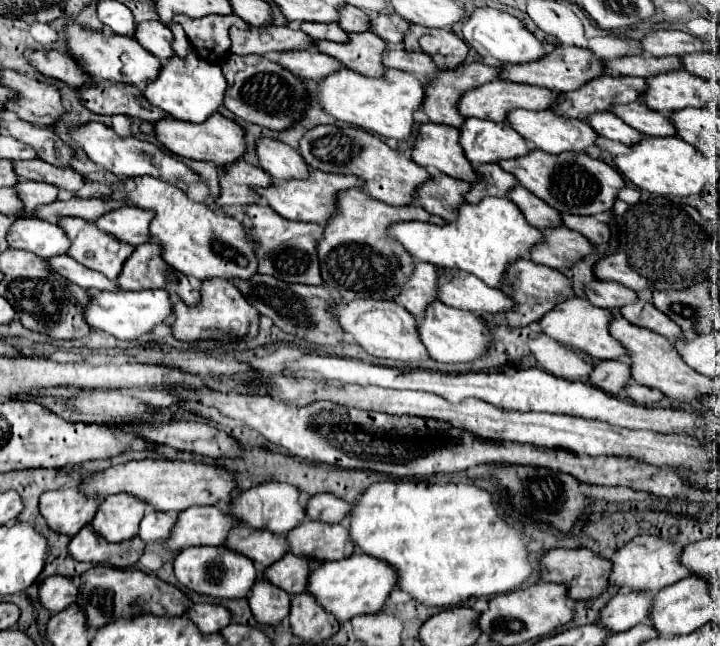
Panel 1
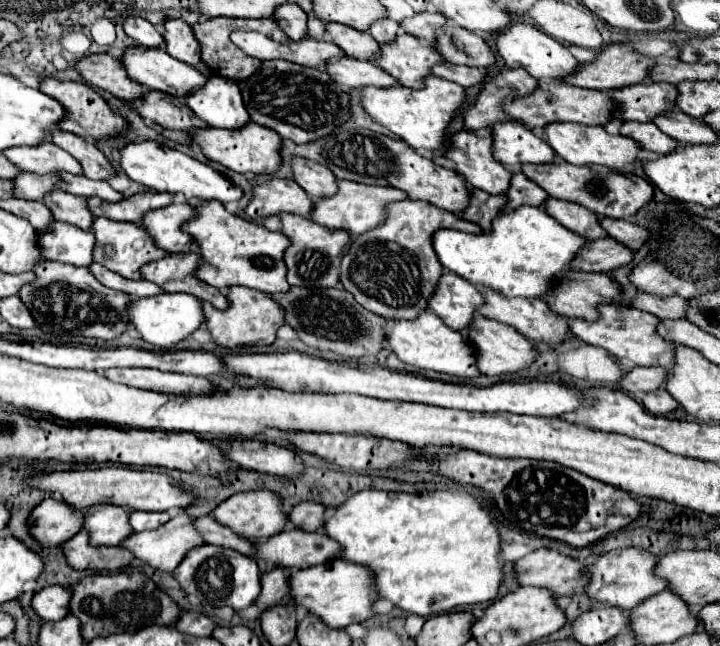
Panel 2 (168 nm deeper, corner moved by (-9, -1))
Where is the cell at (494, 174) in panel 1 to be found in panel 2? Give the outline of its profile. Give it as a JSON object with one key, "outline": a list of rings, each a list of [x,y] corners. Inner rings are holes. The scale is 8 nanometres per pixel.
{"outline":[[[515,173],[511,179],[511,187],[505,193],[509,197],[509,203],[503,207],[503,213],[513,211],[515,207],[521,205],[533,205],[533,207],[543,207],[543,203],[547,201],[547,193],[541,191],[537,187],[537,183],[533,183],[531,179],[527,179],[523,173]]]}

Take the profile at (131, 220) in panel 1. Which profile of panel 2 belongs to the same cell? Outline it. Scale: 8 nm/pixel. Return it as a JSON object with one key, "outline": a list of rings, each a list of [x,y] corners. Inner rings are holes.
{"outline":[[[173,203],[163,209],[149,211],[141,225],[151,233],[155,243],[171,253],[199,253],[199,245],[181,227],[197,215],[191,203]]]}

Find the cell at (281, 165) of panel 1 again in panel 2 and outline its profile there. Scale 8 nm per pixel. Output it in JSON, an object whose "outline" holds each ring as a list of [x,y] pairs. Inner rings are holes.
{"outline":[[[301,157],[293,159],[293,179],[307,191],[313,201],[331,197],[337,191],[337,179],[329,167]]]}

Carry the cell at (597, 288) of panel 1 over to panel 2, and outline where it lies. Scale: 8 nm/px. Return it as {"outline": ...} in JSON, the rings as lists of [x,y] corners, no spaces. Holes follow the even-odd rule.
{"outline":[[[637,293],[637,297],[633,299],[633,307],[653,313],[659,319],[683,319],[689,307],[689,301],[685,301],[683,297],[659,297],[659,295],[651,295],[651,293]]]}

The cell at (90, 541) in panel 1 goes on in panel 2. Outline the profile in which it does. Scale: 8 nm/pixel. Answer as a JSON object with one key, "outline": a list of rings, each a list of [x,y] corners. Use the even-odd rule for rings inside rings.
{"outline":[[[79,531],[67,543],[63,543],[63,555],[67,559],[67,565],[75,567],[75,571],[117,571],[133,559],[133,555],[123,547],[89,545],[89,537],[85,531]]]}

